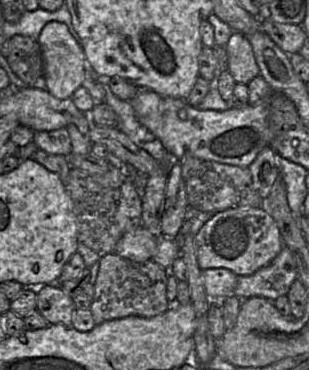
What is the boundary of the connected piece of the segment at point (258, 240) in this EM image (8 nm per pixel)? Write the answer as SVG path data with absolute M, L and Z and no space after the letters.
M242 206L214 214L194 236L201 270L226 268L237 276L251 275L268 265L284 243L276 221L261 207Z

